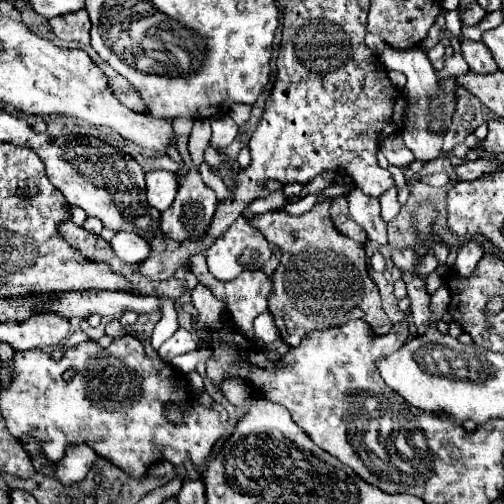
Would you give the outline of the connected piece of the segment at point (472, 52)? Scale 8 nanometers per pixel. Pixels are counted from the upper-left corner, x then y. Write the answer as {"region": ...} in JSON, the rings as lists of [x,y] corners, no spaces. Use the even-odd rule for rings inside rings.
{"region":[[[462,40],[462,54],[466,54],[466,62],[476,74],[492,74],[498,70],[496,62],[492,60],[492,54],[488,52],[488,48],[484,48],[482,42]]]}

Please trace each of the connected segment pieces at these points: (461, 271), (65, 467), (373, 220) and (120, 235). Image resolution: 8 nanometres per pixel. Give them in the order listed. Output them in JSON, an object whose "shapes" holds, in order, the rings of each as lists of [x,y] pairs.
{"shapes":[[[[466,242],[460,250],[458,250],[458,258],[454,262],[454,270],[460,278],[470,278],[478,260],[482,258],[482,248],[476,242]]],[[[76,444],[76,446],[70,446],[64,454],[64,458],[60,462],[56,462],[56,472],[54,476],[70,486],[70,484],[76,484],[80,482],[88,470],[94,466],[94,460],[96,460],[96,452],[92,452],[90,446],[86,444]]],[[[352,190],[348,194],[348,204],[350,204],[352,218],[366,230],[368,238],[384,246],[386,244],[386,222],[380,216],[380,200],[360,190]]],[[[116,232],[110,240],[110,246],[120,260],[130,264],[138,264],[150,254],[148,244],[144,244],[144,240],[140,240],[140,236],[132,232]]]]}

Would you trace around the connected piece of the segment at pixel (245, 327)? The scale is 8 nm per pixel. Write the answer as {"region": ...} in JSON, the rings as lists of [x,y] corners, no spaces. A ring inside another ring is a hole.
{"region":[[[204,252],[194,254],[194,256],[188,260],[188,264],[190,264],[190,266],[188,266],[190,272],[198,278],[198,282],[200,282],[202,286],[206,286],[218,300],[222,300],[222,302],[226,304],[226,308],[228,308],[228,312],[230,312],[230,318],[232,318],[232,324],[236,326],[236,330],[238,330],[240,334],[252,338],[252,320],[254,320],[258,314],[262,314],[262,312],[268,310],[268,298],[270,298],[270,294],[272,294],[272,278],[266,276],[262,270],[254,270],[254,272],[248,270],[248,272],[240,274],[238,278],[234,278],[232,282],[222,282],[222,280],[214,278],[214,276],[208,272],[208,266],[204,266],[204,264],[206,264]]]}

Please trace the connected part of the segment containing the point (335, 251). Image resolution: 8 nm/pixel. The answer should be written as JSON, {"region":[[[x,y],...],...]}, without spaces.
{"region":[[[330,202],[316,204],[302,216],[268,212],[252,218],[252,224],[256,224],[266,240],[282,252],[282,262],[274,272],[270,312],[280,328],[282,340],[290,346],[300,344],[312,330],[342,326],[354,318],[366,320],[374,334],[380,336],[392,328],[392,322],[384,316],[378,288],[368,276],[364,248],[334,228],[328,216],[328,204]]]}

